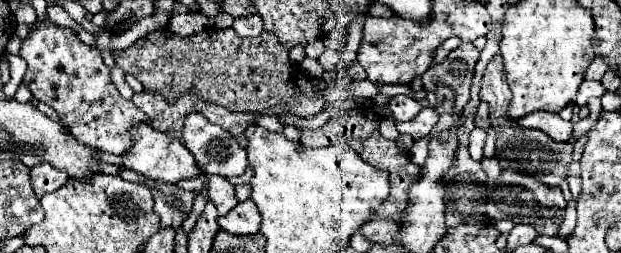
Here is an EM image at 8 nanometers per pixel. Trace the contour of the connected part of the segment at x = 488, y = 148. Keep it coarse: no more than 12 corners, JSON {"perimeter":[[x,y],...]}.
{"perimeter":[[491,127],[487,130],[484,157],[494,157],[496,143],[496,130]]}

